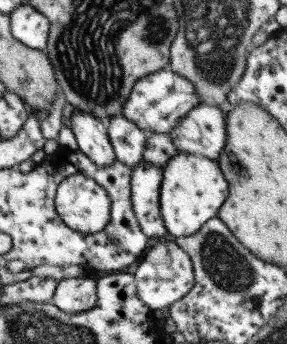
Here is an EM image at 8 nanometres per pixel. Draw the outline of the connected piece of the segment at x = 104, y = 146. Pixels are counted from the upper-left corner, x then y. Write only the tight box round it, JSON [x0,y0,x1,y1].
[69,109,116,166]

